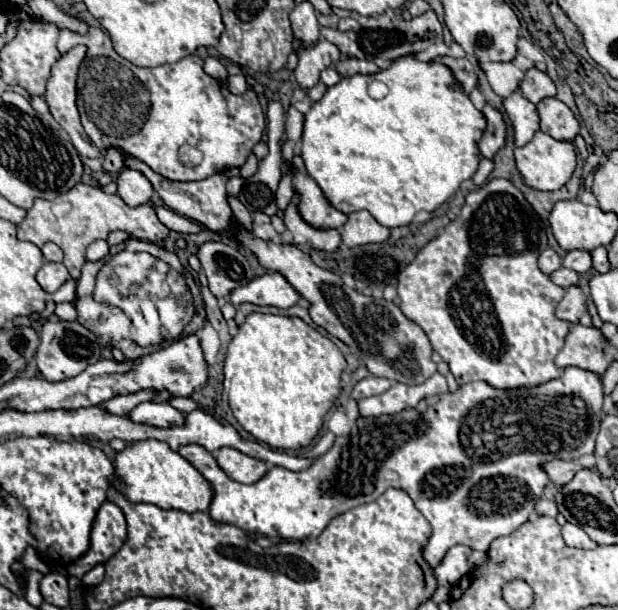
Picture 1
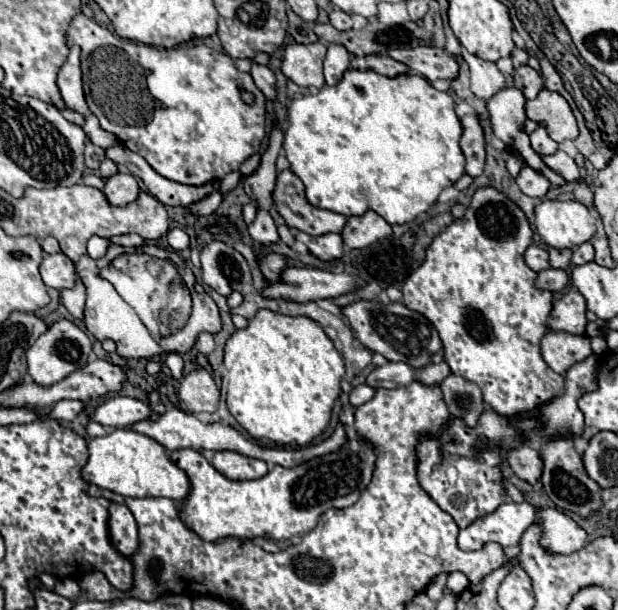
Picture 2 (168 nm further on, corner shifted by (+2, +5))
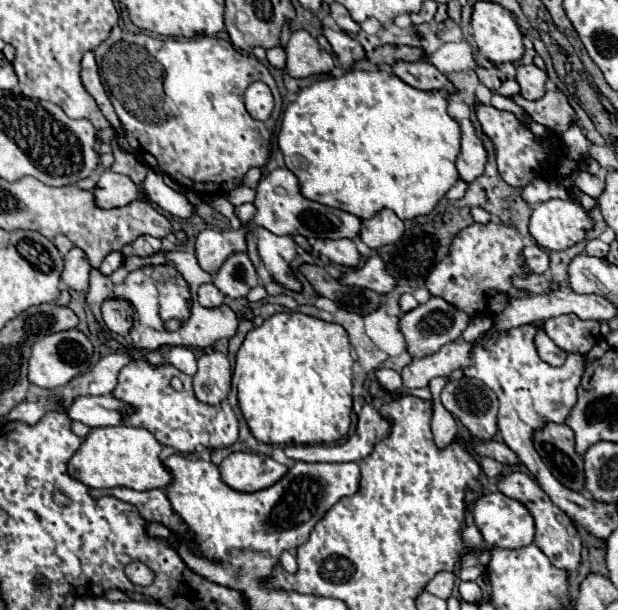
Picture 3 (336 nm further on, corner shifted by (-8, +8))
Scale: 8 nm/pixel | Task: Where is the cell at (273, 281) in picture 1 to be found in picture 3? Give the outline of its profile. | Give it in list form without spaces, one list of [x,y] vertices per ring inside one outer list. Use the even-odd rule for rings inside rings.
[[[370,256],[364,262],[364,266],[342,274],[340,284],[368,288],[368,290],[374,290],[378,294],[388,294],[390,290],[394,290],[396,280],[386,272],[384,262],[382,262],[380,256]]]

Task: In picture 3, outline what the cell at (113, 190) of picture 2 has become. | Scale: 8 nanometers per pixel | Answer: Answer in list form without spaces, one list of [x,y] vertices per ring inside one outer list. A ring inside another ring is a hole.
[[[106,170],[100,176],[94,194],[96,194],[96,204],[100,208],[118,208],[138,198],[138,186],[130,180],[130,176]]]

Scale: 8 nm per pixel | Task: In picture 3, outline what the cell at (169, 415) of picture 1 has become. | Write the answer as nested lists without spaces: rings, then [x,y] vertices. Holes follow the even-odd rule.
[[[82,396],[66,410],[72,420],[80,420],[90,428],[96,426],[116,426],[120,416],[124,416],[124,404],[116,396]]]

